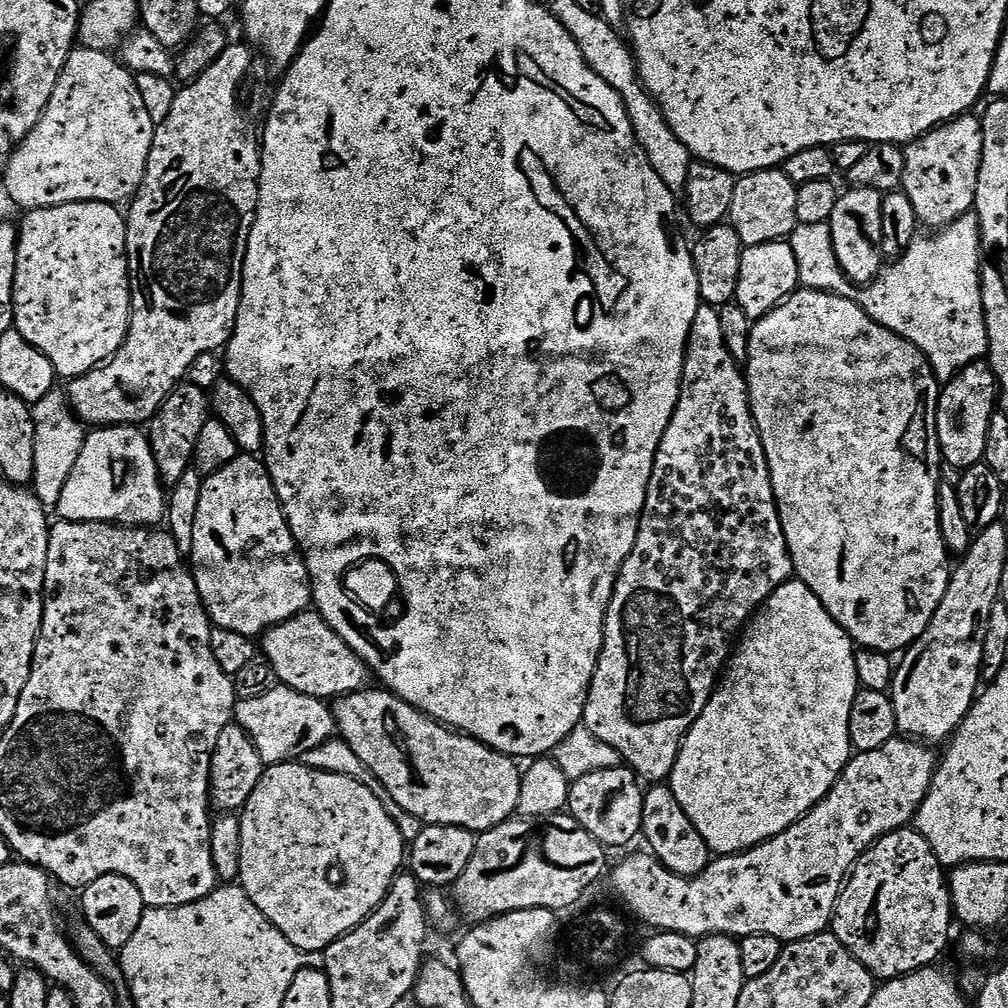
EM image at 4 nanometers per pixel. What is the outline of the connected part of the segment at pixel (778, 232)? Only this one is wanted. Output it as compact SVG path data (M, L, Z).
M767 168L765 172L750 172L736 181L734 202L728 216L738 238L749 249L759 249L766 243L787 241L798 224L798 185L790 182L782 170Z

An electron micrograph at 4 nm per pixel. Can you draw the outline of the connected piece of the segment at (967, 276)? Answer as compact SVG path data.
M969 214L958 218L952 224L947 224L946 227L939 229L933 236L936 237L931 240L930 237L921 235L895 262L885 263L884 267L876 275L876 279L871 284L859 289L858 299L862 310L866 310L866 314L870 314L870 318L874 318L874 322L878 322L882 326L889 328L892 332L898 333L903 340L910 341L928 360L928 364L932 367L932 372L936 376L936 379L941 382L947 382L953 380L966 366L983 361L988 354L988 327L986 326L986 318L984 317L982 286L980 285L980 265L982 263L980 222L975 215Z

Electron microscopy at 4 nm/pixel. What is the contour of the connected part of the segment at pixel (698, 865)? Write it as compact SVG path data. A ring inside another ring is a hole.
M652 786L645 791L642 840L652 847L649 848L651 855L674 874L697 876L708 869L710 863L708 843L704 841L702 834L698 834L698 830L694 830L694 822L686 818L686 810L678 806L678 798L674 798L671 787Z

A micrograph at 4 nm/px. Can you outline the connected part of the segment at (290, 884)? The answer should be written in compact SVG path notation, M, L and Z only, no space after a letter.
M299 762L265 767L258 786L254 786L254 794L250 794L250 798L239 813L239 818L242 826L242 870L238 881L239 887L246 890L250 902L254 902L254 906L258 906L262 914L266 914L268 921L278 930L282 930L282 934L286 934L286 938L290 938L290 942L294 942L294 946L298 946L298 950L306 954L323 953L324 949L329 948L335 940L355 930L386 898L390 886L396 881L397 876L401 875L406 864L406 843L394 818L387 813L382 802L362 782L342 774L310 769Z

